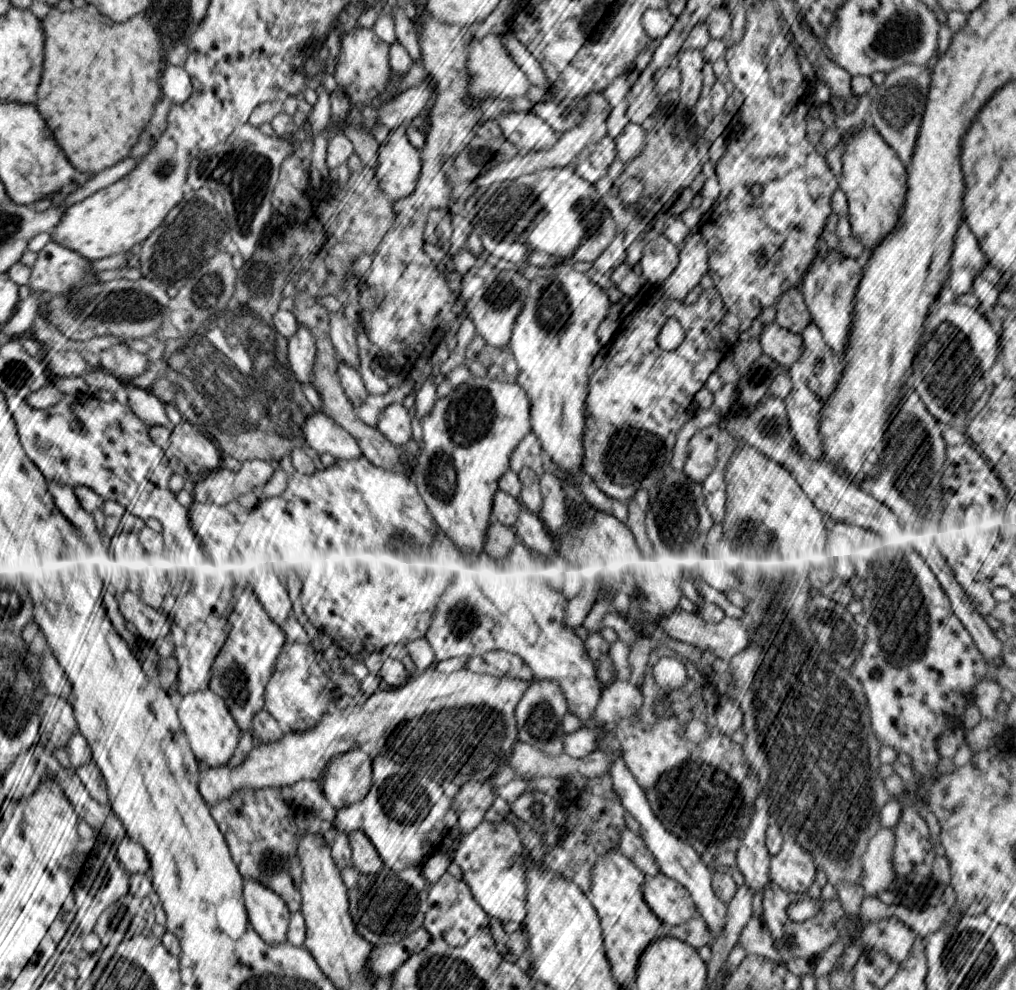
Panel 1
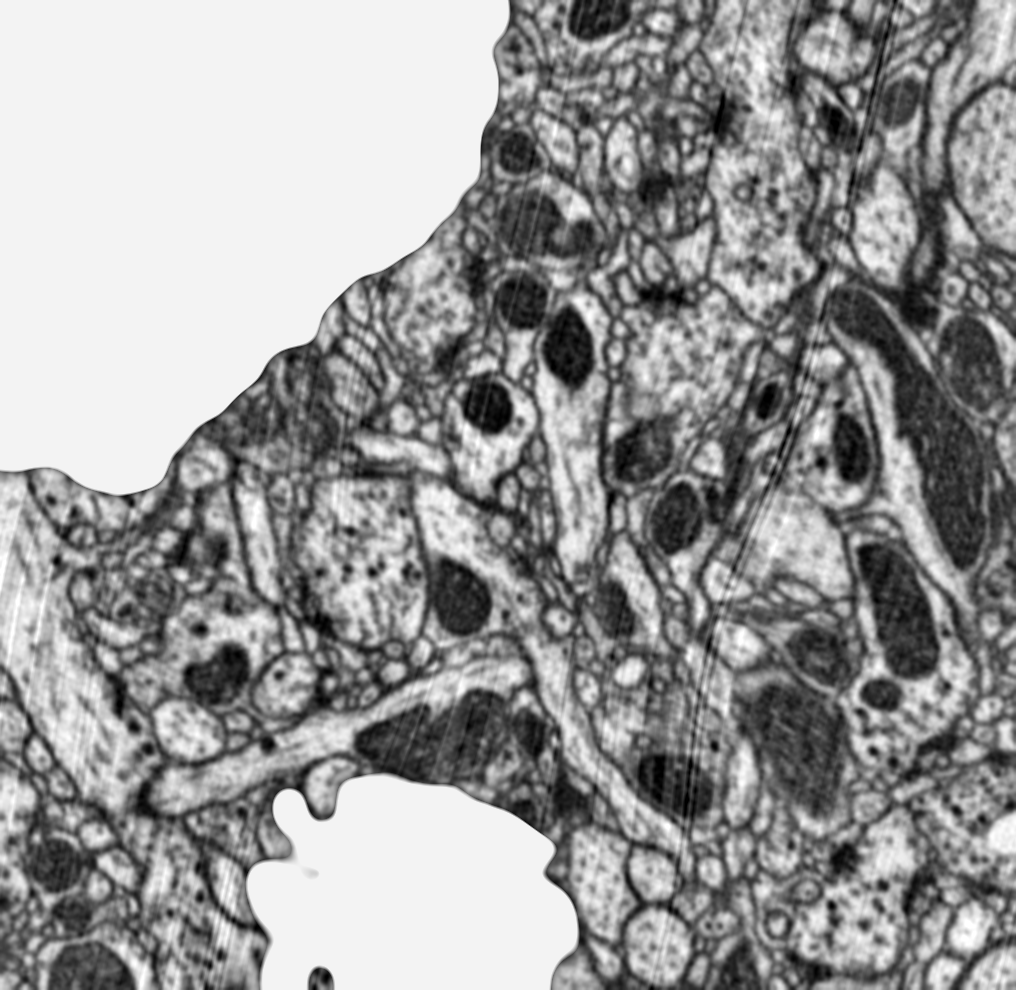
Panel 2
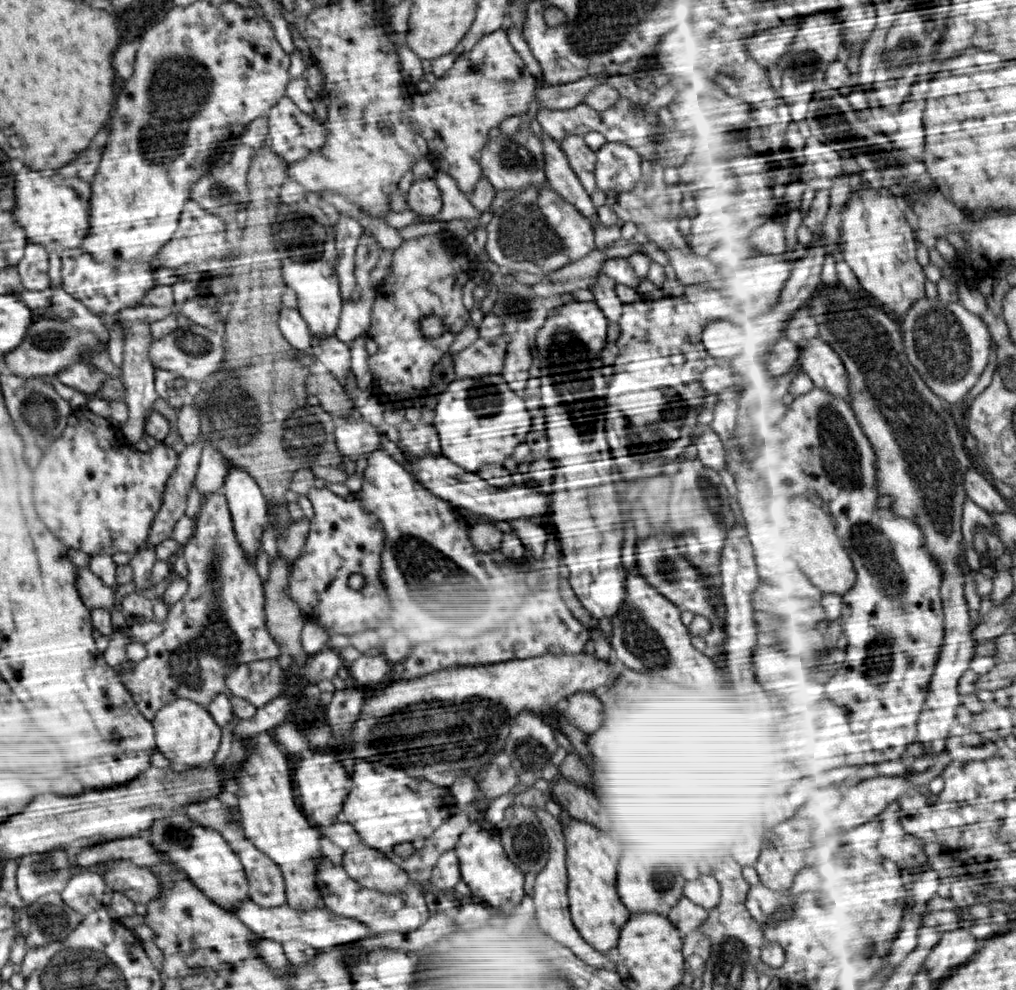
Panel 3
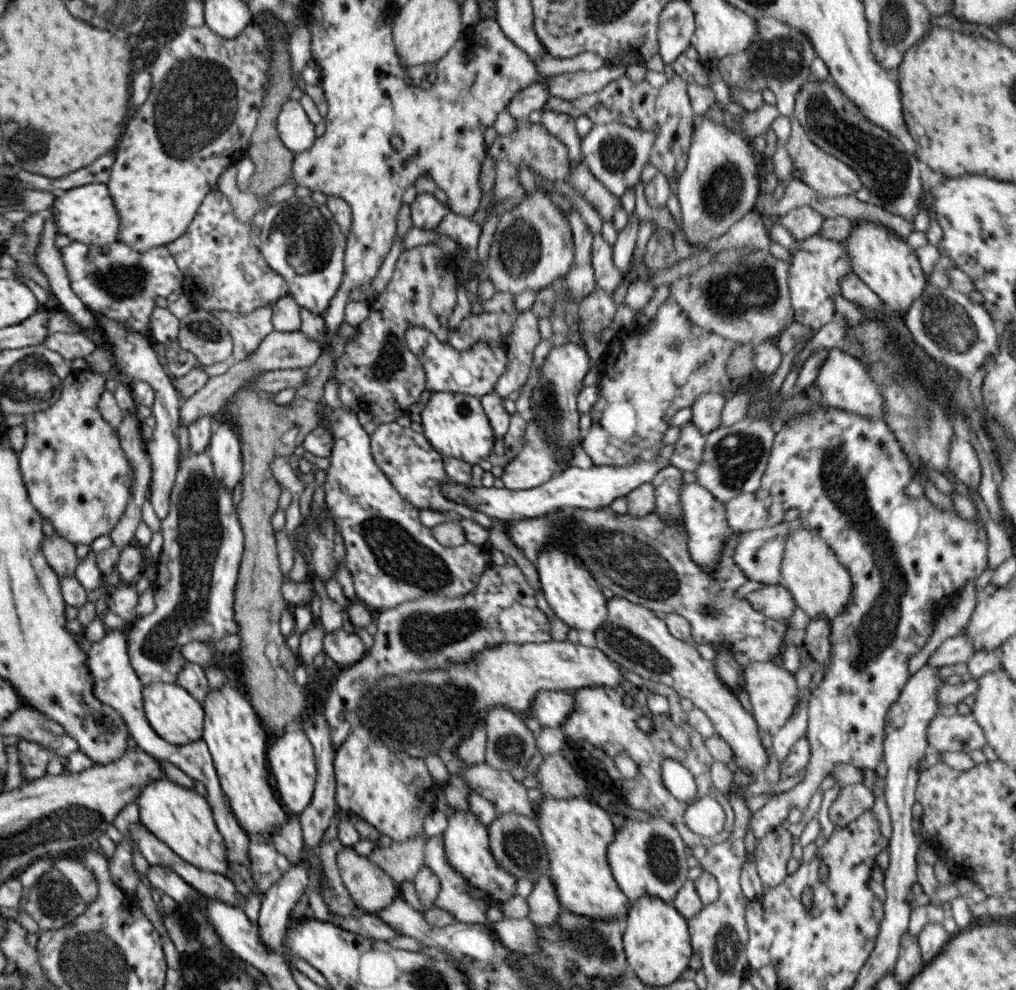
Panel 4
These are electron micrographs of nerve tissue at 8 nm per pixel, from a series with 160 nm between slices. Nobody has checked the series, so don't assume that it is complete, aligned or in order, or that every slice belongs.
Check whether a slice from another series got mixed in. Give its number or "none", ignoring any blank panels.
none

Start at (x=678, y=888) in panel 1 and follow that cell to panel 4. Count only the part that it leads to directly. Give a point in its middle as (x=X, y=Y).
(x=648, y=860)

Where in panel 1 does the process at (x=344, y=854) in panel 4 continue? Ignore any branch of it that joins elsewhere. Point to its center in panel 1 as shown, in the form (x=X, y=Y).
(x=366, y=859)

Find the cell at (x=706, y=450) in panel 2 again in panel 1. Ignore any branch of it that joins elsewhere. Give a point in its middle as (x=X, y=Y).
(x=702, y=457)

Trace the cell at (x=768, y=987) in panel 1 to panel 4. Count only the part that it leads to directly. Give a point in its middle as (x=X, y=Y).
(x=720, y=934)

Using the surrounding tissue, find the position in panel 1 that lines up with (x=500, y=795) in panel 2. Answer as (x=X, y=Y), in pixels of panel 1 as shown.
(x=507, y=803)

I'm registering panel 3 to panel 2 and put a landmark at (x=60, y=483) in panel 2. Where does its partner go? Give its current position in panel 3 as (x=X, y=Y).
(x=75, y=501)

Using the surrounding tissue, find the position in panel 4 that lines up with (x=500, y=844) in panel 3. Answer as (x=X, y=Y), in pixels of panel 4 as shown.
(x=495, y=842)

